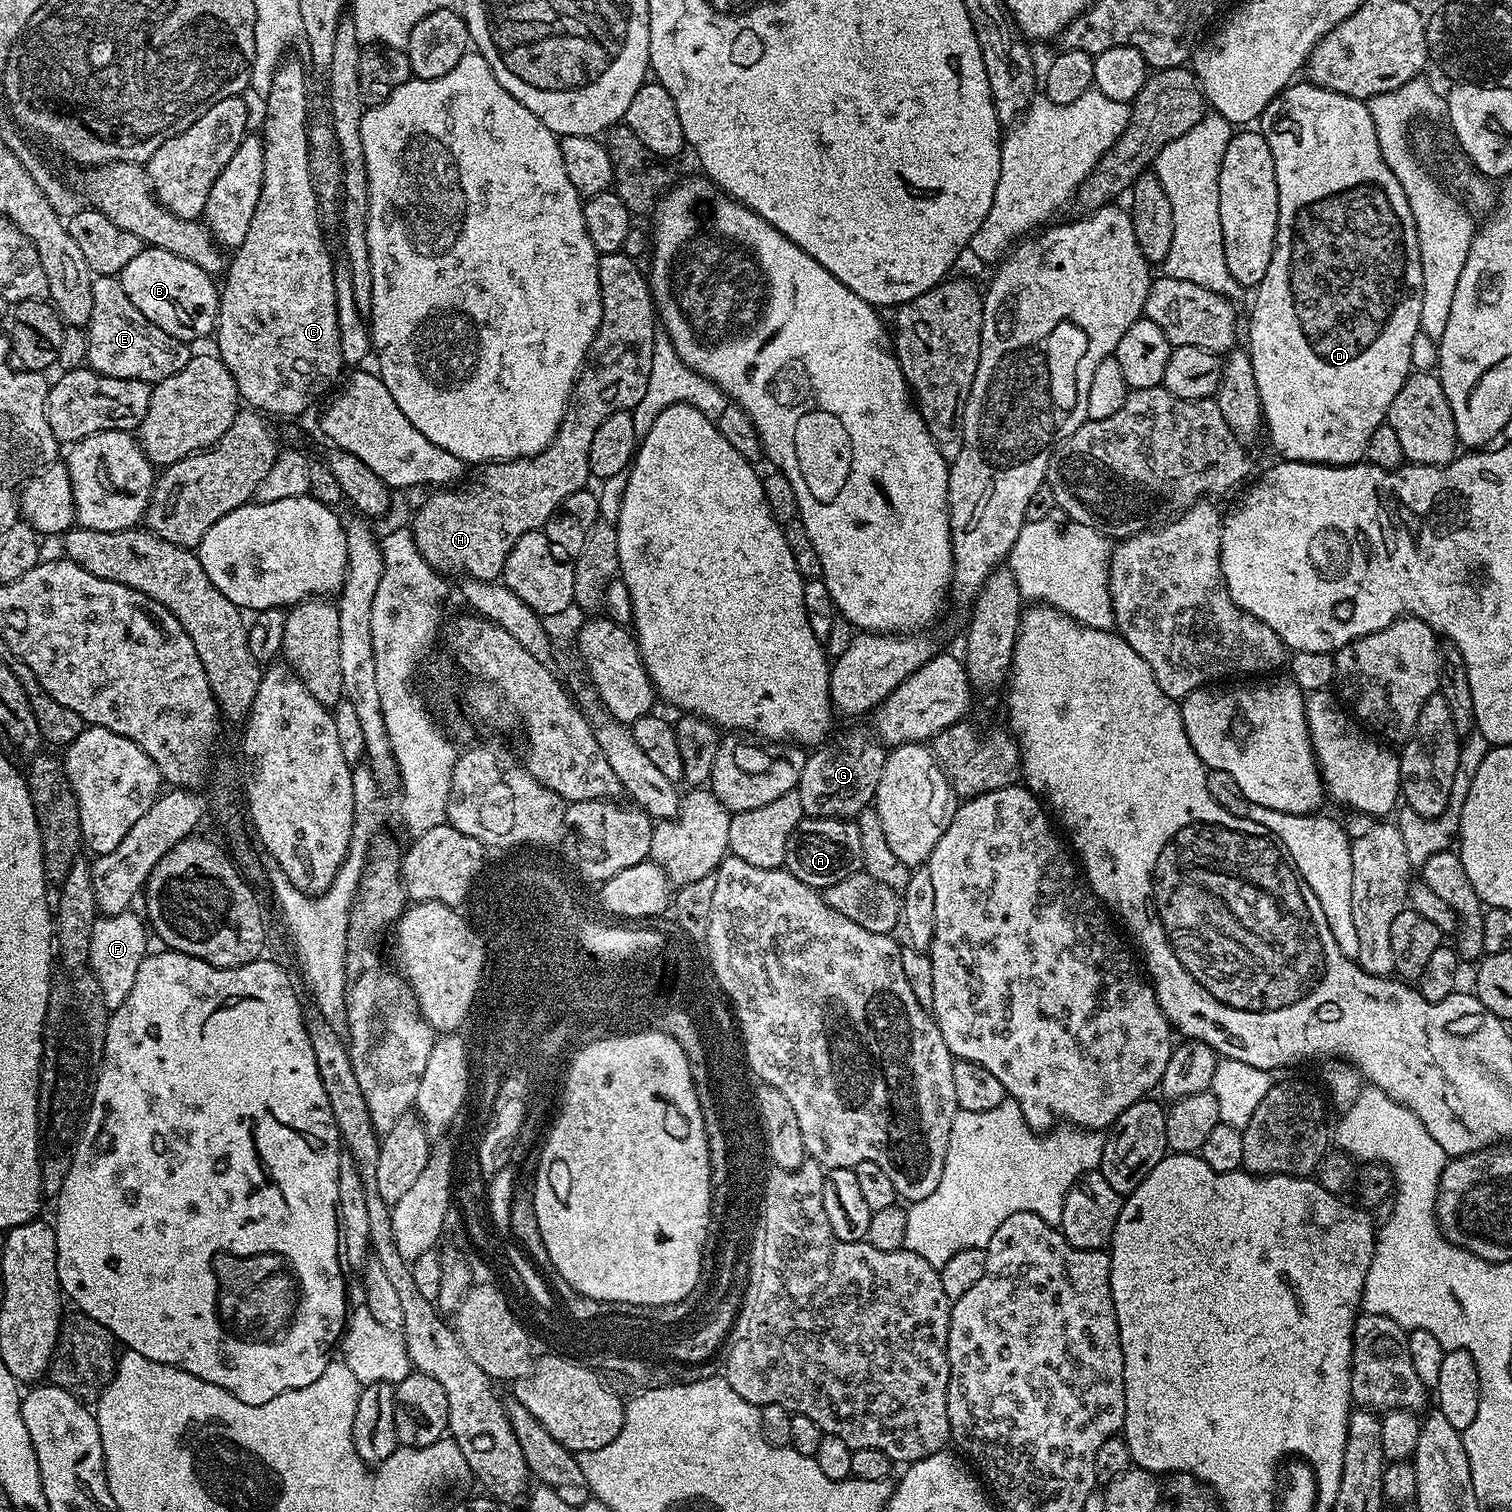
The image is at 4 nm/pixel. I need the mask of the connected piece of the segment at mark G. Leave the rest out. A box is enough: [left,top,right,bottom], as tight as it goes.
[798,727,887,818]

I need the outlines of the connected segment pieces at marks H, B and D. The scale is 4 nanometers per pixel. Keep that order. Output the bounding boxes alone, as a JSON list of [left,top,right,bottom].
[[410,251,658,580],[118,246,220,342],[1246,90,1422,464]]

